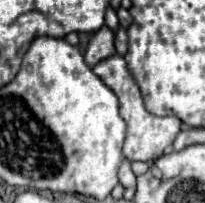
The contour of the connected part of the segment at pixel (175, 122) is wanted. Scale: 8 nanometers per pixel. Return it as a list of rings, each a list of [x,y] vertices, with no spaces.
[[[112,55],[110,59],[100,61],[92,71],[116,93],[116,97],[120,101],[120,115],[128,125],[128,133],[126,133],[126,141],[124,141],[124,157],[128,161],[146,161],[146,163],[158,159],[176,139],[182,121],[178,117],[156,117],[144,109],[142,95],[138,91],[138,85],[132,79],[128,67],[126,67],[124,57]]]

